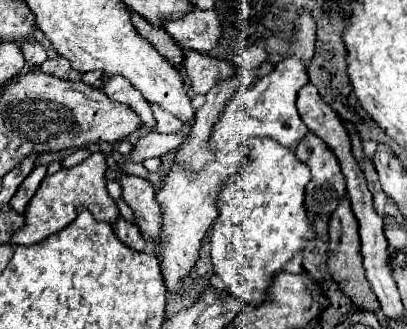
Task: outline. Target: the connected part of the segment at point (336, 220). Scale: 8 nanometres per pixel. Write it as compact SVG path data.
M344 199L336 211L330 217L330 227L328 227L328 235L330 235L330 249L328 249L328 267L332 273L332 279L342 287L342 291L362 309L368 311L376 311L378 309L378 299L374 297L370 283L364 275L364 267L362 267L362 253L360 253L360 237L358 237L358 219L354 217L352 209L350 209L350 201Z

